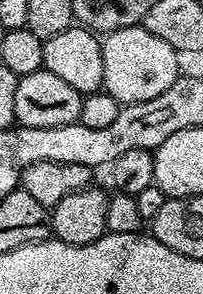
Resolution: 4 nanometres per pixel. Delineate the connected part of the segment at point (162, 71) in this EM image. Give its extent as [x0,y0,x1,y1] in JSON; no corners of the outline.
[101,25,183,103]

